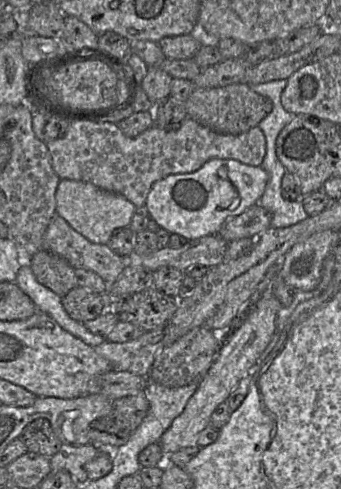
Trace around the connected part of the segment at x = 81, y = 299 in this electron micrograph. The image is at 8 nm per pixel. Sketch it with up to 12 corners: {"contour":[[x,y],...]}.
{"contour":[[80,286],[62,297],[73,320],[94,320],[107,310],[100,294]]}

